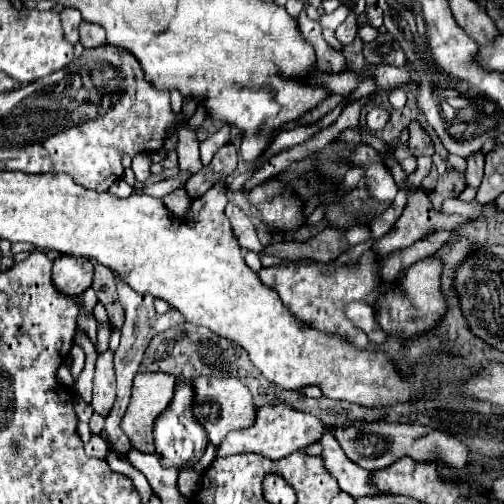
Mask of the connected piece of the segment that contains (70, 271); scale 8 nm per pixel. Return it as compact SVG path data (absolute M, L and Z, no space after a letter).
M58 256L54 260L52 280L66 298L78 298L92 284L92 262L76 256Z

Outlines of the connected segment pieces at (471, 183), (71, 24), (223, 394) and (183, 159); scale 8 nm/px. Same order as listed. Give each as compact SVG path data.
M480 152L472 154L466 158L468 162L468 170L466 170L466 186L478 190L478 186L482 184L482 174L484 174L484 156Z
M66 8L66 10L60 14L60 20L62 20L62 28L64 28L66 38L68 38L72 44L76 44L76 42L78 42L78 24L82 22L80 12L78 12L78 10L72 10L72 8Z
M200 376L190 380L194 388L194 400L192 400L192 412L194 418L206 428L208 438L214 446L218 446L224 436L232 430L242 430L254 424L256 408L252 404L250 390L238 380L238 378L216 378L216 376Z
M186 126L178 128L178 160L180 160L180 172L196 174L198 166L202 166L196 132L188 130Z

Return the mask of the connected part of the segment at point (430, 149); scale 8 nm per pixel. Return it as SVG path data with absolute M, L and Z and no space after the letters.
M410 124L410 152L414 156L432 156L434 154L434 146L430 136L424 134L424 130L418 124Z

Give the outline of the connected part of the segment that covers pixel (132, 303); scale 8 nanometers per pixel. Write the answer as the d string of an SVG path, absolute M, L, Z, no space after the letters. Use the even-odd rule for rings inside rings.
M116 278L116 282L118 282L118 296L120 296L120 302L122 302L122 306L124 306L124 310L126 310L126 322L124 322L124 326L122 326L120 346L118 346L118 350L114 352L114 372L116 372L116 382L118 382L118 396L116 396L116 402L114 402L112 410L110 410L110 416L108 416L106 422L104 422L104 432L106 432L106 442L108 442L110 450L118 452L118 454L122 456L122 460L126 460L126 452L128 452L132 446L130 446L130 440L126 438L126 434L124 434L122 428L120 428L120 420L122 420L122 414L124 414L124 410L126 410L126 406L128 406L132 380L134 380L134 376L136 376L136 372L138 372L138 366L140 366L140 362L142 362L142 354L144 354L144 350L146 350L146 346L148 346L148 342L150 342L150 338L152 338L154 334L164 332L166 328L170 328L170 326L174 326L174 324L182 324L184 318L182 318L182 314L180 314L178 310L174 310L174 308L170 308L170 310L168 310L166 314L162 314L162 316L156 314L156 310L154 310L154 298L152 298L150 294L138 294L138 292L134 292L128 284L120 282L118 278Z

